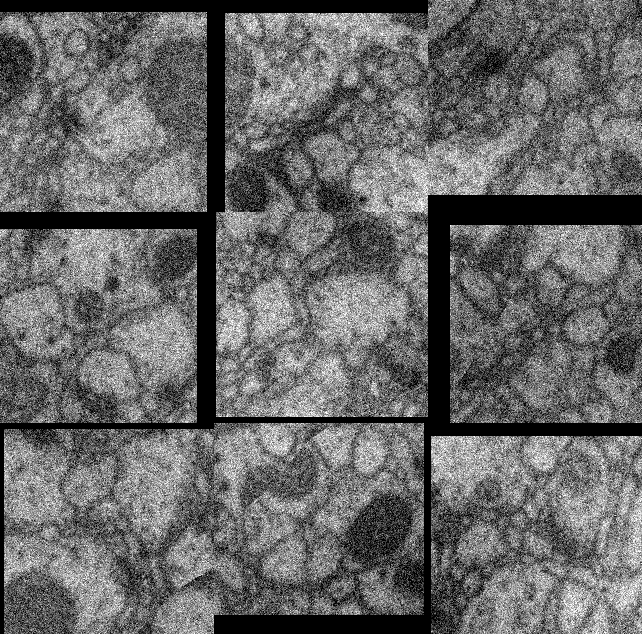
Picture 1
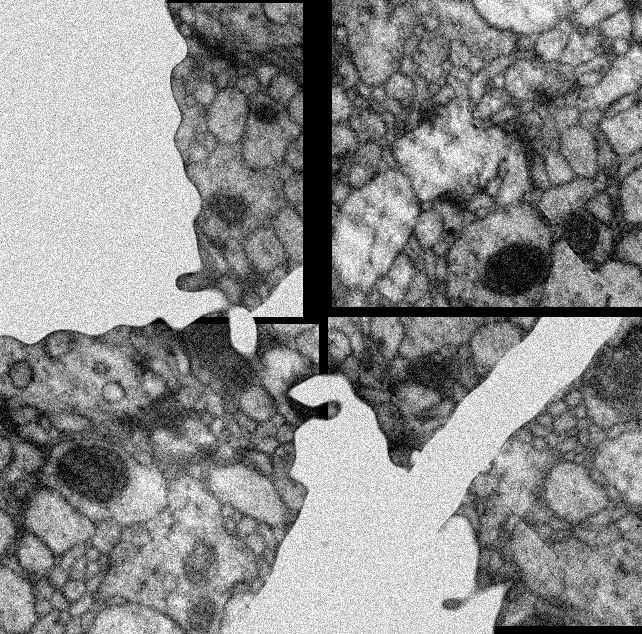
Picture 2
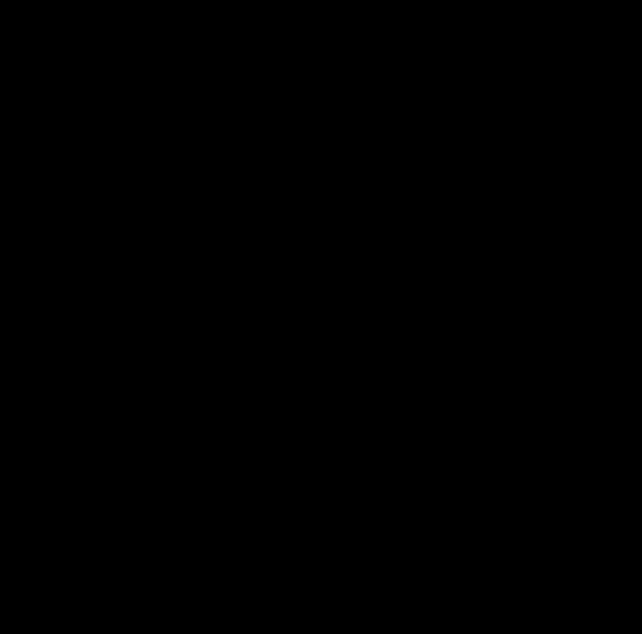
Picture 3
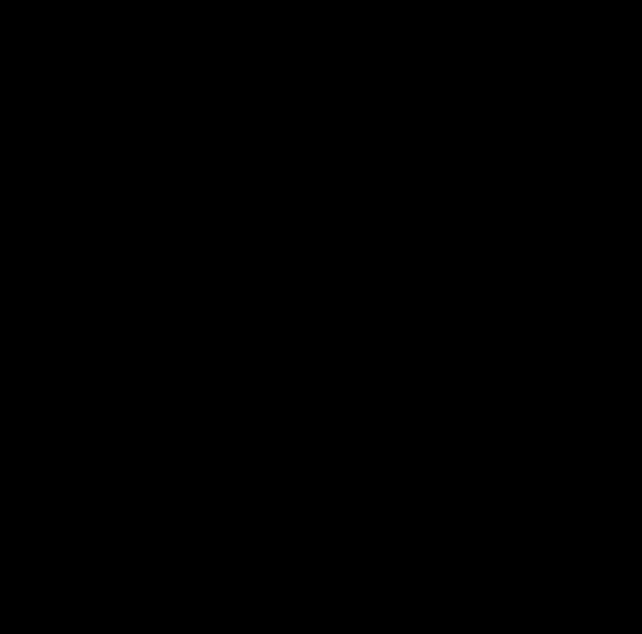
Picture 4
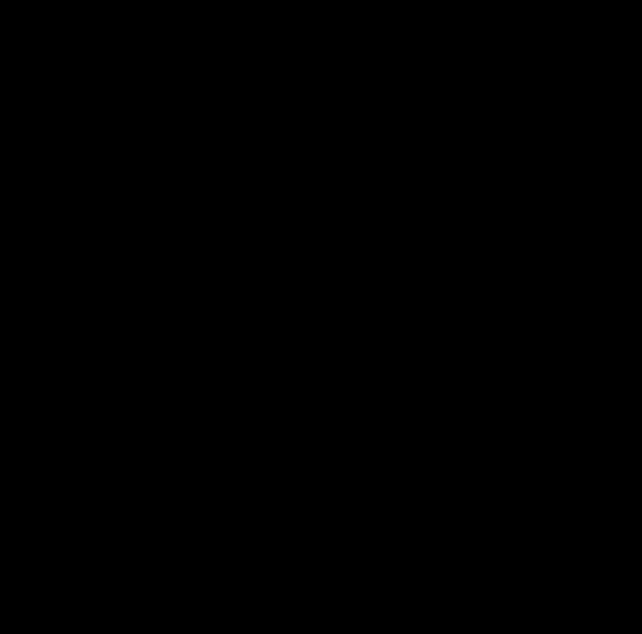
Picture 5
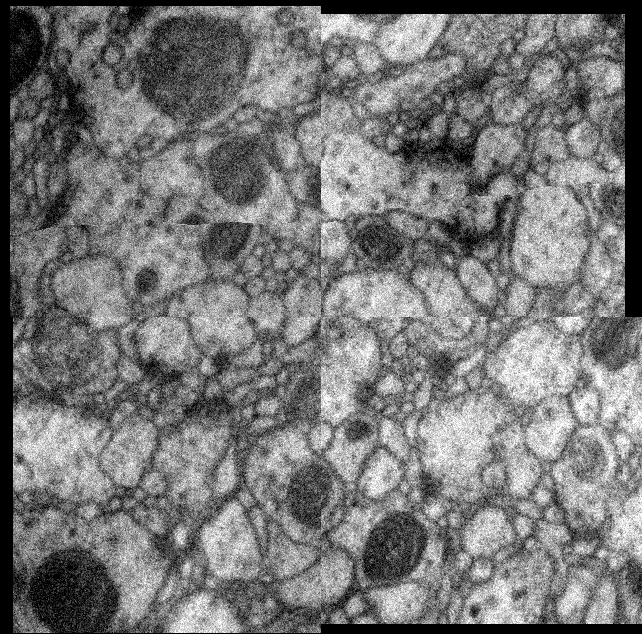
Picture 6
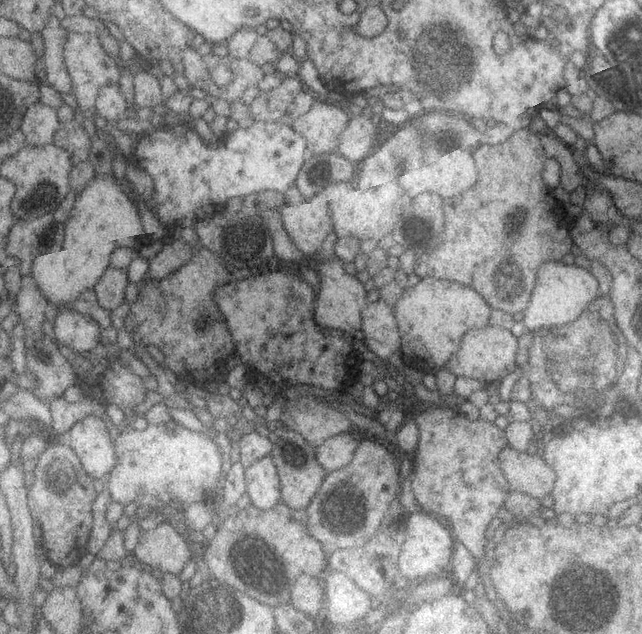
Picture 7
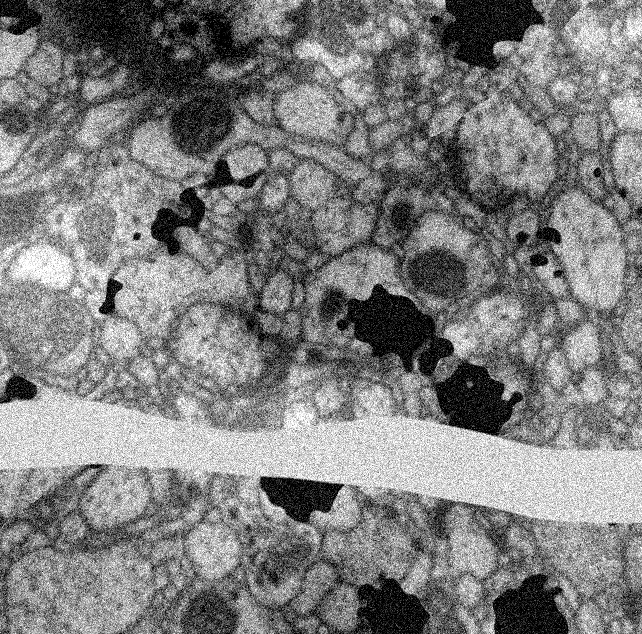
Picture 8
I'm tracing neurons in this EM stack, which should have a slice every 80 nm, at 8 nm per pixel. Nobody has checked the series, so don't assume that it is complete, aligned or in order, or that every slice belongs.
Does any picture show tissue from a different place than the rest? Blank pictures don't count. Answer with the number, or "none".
none

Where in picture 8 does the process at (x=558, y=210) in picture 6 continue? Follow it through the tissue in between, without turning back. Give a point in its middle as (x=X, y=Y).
(x=585, y=236)

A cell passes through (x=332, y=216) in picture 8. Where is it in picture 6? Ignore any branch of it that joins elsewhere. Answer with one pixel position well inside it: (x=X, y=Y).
(x=307, y=306)

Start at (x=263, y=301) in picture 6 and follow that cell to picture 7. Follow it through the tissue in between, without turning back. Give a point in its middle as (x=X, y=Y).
(x=379, y=330)

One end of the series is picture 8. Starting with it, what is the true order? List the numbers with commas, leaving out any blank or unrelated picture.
8, 2, 7, 1, 6

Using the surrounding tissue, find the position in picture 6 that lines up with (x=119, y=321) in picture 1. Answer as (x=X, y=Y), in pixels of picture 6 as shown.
(x=177, y=294)

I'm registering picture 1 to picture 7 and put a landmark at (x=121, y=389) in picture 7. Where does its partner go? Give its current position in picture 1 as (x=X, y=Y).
(x=540, y=385)

